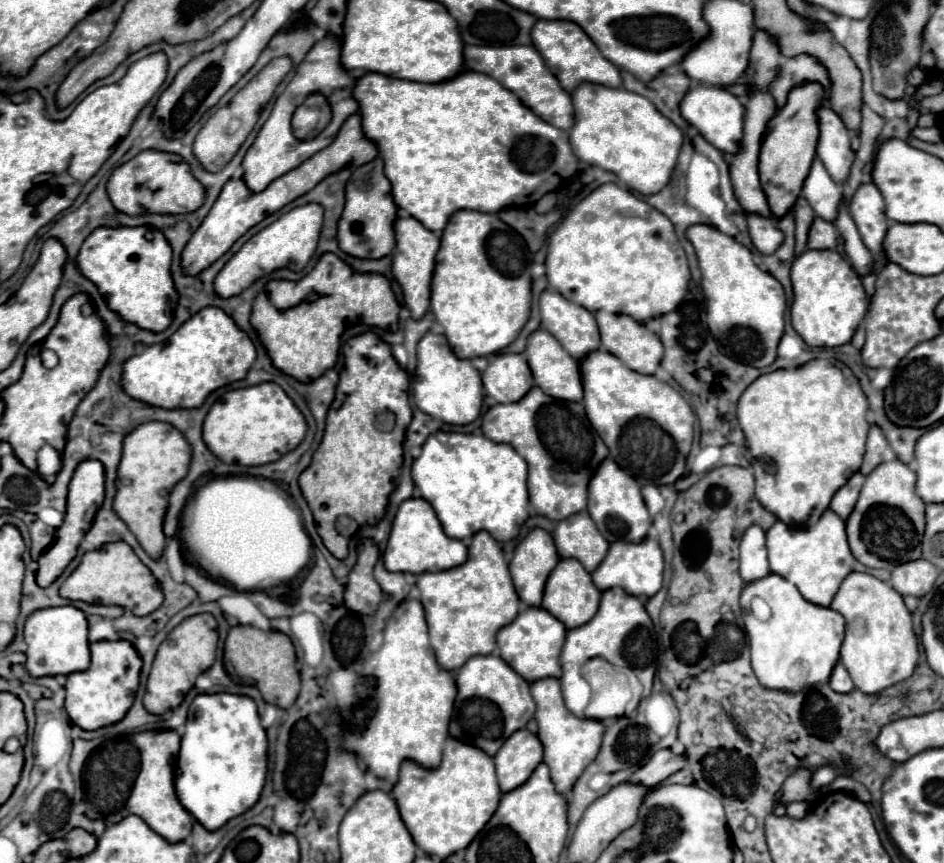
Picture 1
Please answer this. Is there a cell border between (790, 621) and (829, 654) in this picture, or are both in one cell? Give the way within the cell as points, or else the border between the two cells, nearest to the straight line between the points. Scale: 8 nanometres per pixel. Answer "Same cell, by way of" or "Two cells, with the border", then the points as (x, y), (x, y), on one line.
Same cell, by way of (807, 636)

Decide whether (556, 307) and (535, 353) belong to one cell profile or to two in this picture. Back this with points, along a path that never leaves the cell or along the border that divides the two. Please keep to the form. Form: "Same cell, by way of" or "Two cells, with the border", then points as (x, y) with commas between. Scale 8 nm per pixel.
Two cells, with the border (541, 328), (548, 331), (548, 334), (554, 335), (555, 339), (562, 343), (563, 349), (579, 362)

